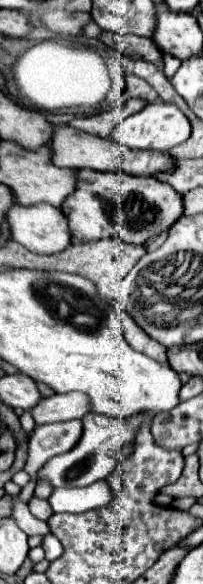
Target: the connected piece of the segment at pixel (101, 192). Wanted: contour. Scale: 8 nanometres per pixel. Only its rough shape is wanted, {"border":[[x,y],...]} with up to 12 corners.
{"border":[[76,171],[60,211],[78,241],[146,243],[182,215],[152,177]]}

